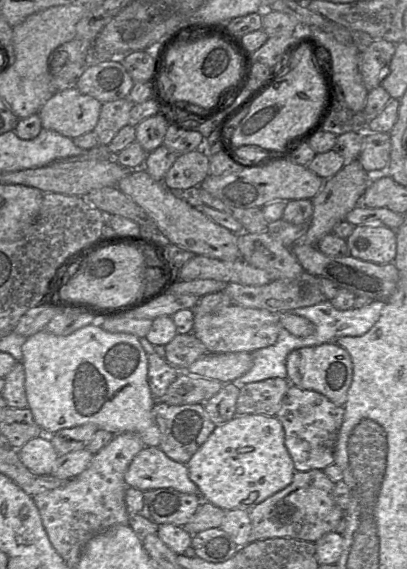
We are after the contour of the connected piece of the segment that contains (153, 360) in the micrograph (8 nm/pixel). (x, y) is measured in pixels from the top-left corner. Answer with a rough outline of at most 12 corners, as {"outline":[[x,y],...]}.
{"outline":[[139,342],[148,359],[148,385],[158,401],[180,371],[166,361],[164,346]]}

